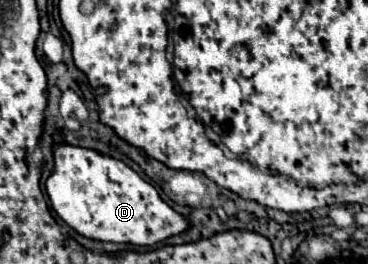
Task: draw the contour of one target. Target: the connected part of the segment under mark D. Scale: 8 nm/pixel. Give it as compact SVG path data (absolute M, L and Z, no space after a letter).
M67 143L55 145L55 171L47 179L47 193L53 209L69 227L97 241L149 247L189 227L189 221L175 213L159 197L155 187L143 181L131 167L93 149Z

